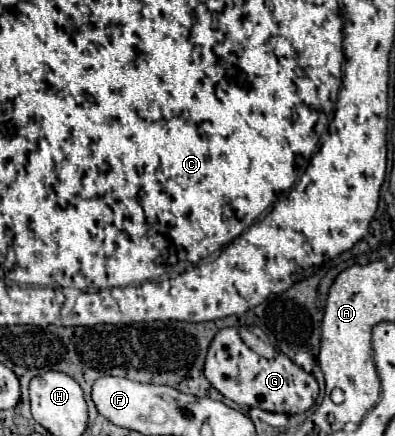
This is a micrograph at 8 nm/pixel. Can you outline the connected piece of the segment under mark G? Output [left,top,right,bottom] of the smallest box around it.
[204,327,318,413]

